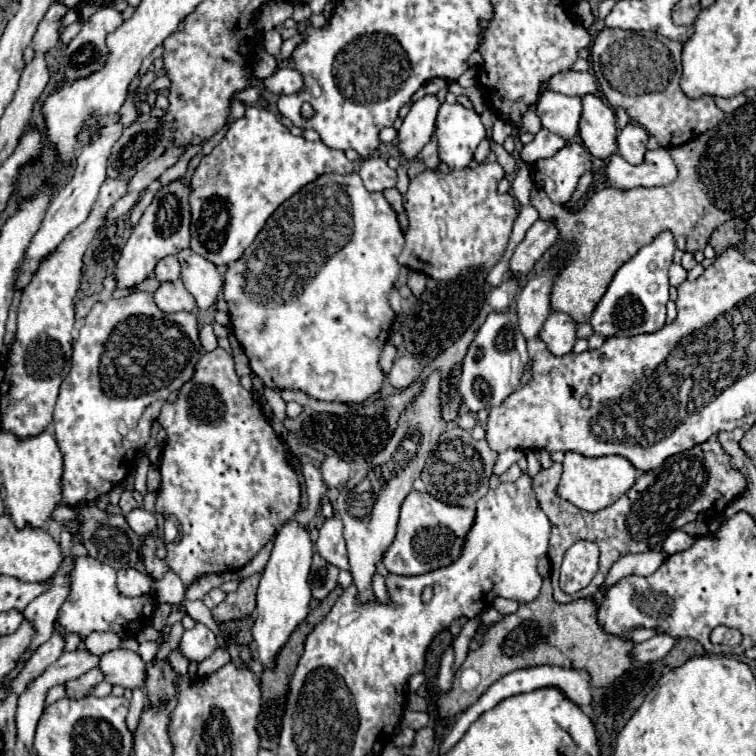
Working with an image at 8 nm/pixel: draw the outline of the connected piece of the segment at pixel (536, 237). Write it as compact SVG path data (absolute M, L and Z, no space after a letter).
M537 220L525 234L523 242L515 248L515 254L511 258L511 274L527 274L535 260L541 258L541 254L557 240L559 230L553 220Z

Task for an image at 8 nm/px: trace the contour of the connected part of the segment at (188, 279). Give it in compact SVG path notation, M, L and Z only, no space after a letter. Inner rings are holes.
M183 248L177 254L177 260L181 264L181 280L185 288L193 294L197 306L201 310L207 310L209 306L213 306L217 300L217 294L223 288L223 278L217 272L217 268L209 260L193 252L191 248Z

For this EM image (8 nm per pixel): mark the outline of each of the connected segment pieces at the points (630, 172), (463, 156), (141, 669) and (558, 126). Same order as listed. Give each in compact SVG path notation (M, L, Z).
M667 148L645 152L643 164L627 164L627 160L615 154L607 162L605 178L607 184L617 190L631 190L639 186L653 188L671 184L677 178L677 168Z
M459 102L441 104L435 124L435 140L441 162L453 170L467 168L483 138L485 126L473 110L467 110Z
M117 648L99 656L99 670L109 684L117 684L129 690L143 688L145 684L145 662L137 652Z
M543 90L535 104L535 112L541 120L541 126L563 140L571 140L579 130L581 100L577 96Z

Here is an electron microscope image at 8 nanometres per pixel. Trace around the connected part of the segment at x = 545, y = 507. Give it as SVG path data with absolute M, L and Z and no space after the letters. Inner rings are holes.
M715 436L711 440L693 446L687 452L675 454L667 458L659 468L643 472L631 490L627 490L619 500L615 500L613 506L607 506L599 512L585 512L573 506L567 500L561 500L557 496L557 484L561 478L561 464L553 464L547 470L541 470L537 476L533 476L533 492L539 500L541 510L551 520L551 542L549 542L549 560L551 560L551 584L553 584L553 598L555 602L567 604L577 598L589 598L593 596L609 568L627 552L643 552L651 550L661 540L667 538L675 528L683 528L687 522L703 520L709 522L711 518L721 516L721 512L729 506L731 500L735 500L745 490L745 478L731 468L729 456L721 450L721 444ZM577 540L591 540L599 546L599 572L593 576L591 584L587 588L581 588L575 594L565 594L559 588L559 568L561 560L565 556L565 550L575 544Z

